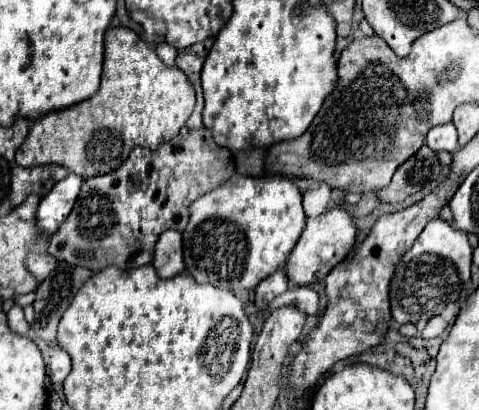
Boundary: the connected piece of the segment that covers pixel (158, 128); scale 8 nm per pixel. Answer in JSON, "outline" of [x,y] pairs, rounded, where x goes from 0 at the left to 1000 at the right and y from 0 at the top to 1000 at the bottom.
{"outline":[[[225,68],[209,220],[167,254],[71,293],[33,395],[50,410],[121,400],[175,434],[225,424],[259,400],[280,356],[322,366],[359,341],[397,288],[405,244],[405,215],[376,166],[338,156],[322,117],[280,73]]]}

